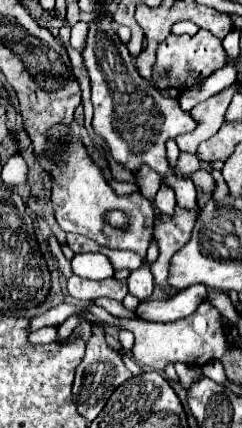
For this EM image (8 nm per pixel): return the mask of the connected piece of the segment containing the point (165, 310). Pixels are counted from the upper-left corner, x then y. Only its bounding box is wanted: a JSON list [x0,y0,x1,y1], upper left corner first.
[136,284,206,322]

